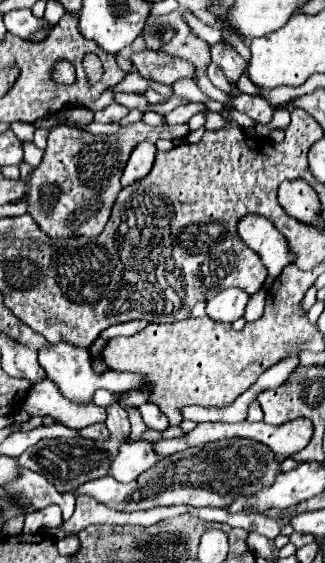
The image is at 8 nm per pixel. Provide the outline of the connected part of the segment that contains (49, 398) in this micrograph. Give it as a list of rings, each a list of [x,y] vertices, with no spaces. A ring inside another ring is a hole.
[[[50,378],[42,380],[42,384],[36,384],[24,404],[24,410],[34,416],[54,416],[58,424],[64,424],[68,428],[86,428],[94,422],[106,420],[106,410],[96,404],[76,404],[60,394],[54,382]]]

